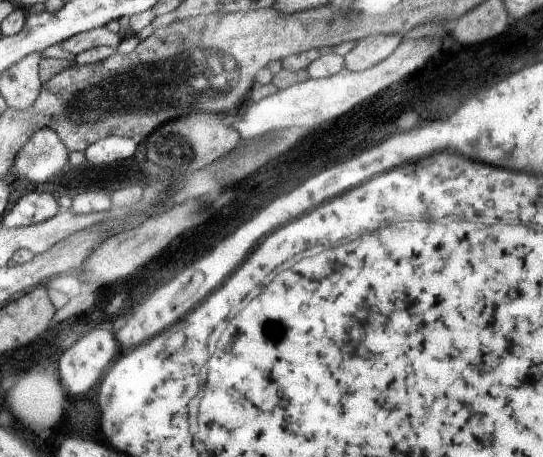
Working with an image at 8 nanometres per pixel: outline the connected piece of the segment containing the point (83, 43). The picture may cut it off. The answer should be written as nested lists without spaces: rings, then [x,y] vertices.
[[[100,26],[71,35],[59,42],[59,46],[62,50],[75,56],[94,46],[112,46],[116,49],[120,41],[122,38],[119,34],[112,33],[106,30],[104,26]]]

